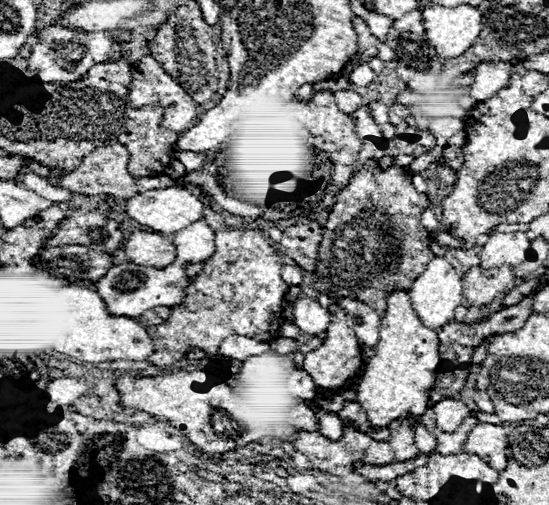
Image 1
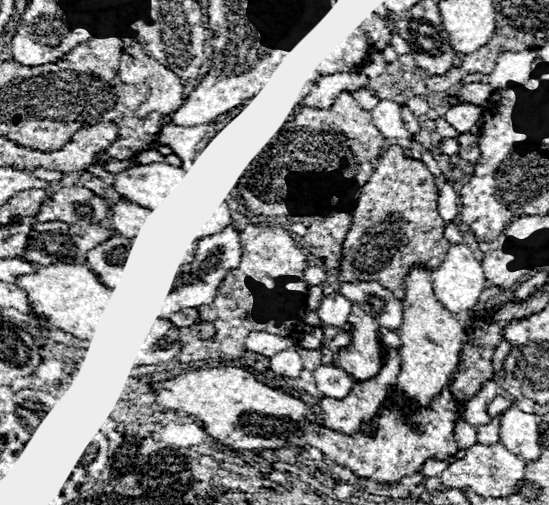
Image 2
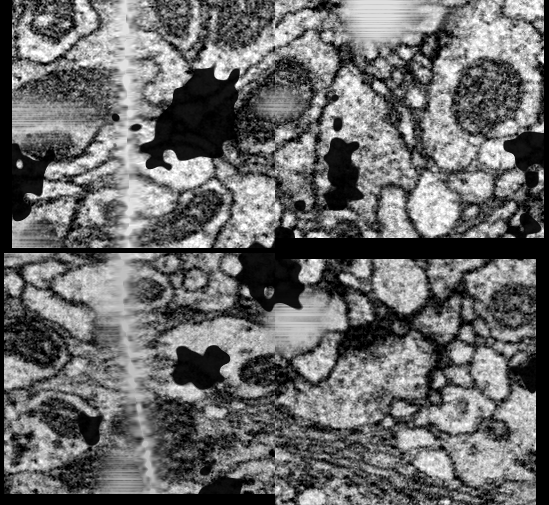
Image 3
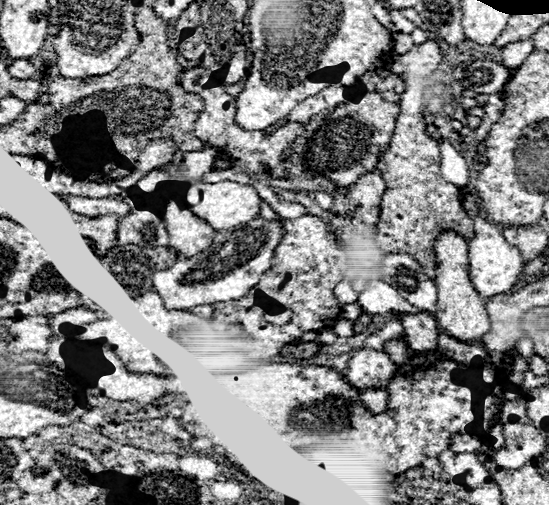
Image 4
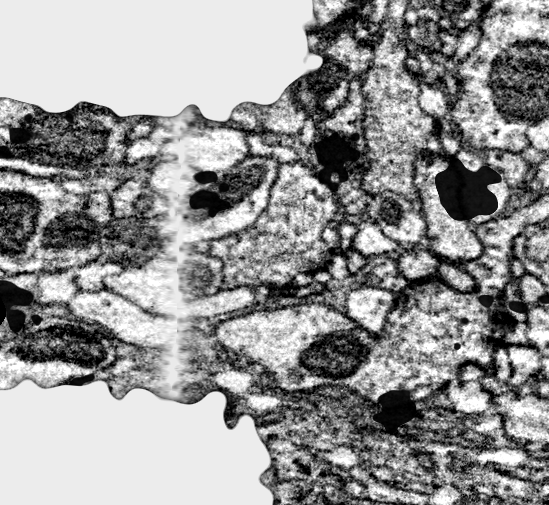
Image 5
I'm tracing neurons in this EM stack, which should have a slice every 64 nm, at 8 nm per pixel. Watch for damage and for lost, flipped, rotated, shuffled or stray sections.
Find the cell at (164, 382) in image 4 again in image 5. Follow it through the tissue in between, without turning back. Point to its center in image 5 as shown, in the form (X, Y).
(127, 321)

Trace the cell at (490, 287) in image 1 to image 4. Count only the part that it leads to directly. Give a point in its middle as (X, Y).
(531, 243)

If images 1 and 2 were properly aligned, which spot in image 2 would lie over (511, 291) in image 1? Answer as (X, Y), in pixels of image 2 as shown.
(533, 276)

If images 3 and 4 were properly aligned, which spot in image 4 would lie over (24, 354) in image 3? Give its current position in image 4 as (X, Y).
(41, 402)

